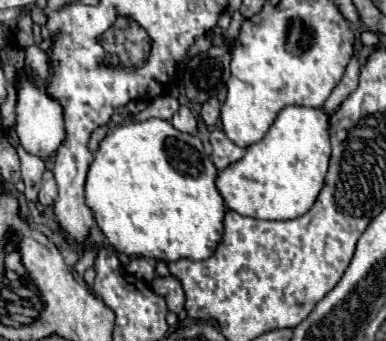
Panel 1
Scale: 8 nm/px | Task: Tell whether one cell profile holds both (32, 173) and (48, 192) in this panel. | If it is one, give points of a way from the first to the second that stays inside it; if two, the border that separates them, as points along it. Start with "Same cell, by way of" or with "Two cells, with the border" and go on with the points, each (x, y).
Two cells, with the border (37, 201), (44, 172), (49, 167)

